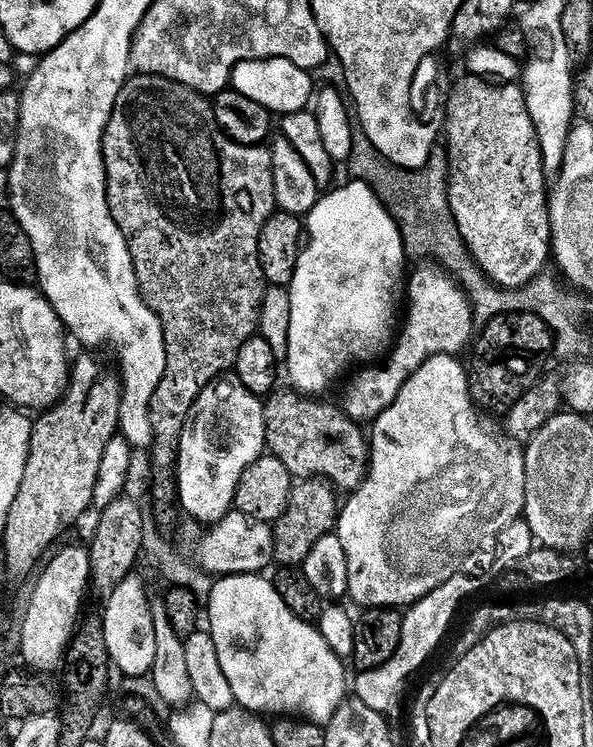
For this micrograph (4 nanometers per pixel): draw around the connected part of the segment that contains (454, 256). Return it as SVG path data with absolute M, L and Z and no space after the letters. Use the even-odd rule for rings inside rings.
M356 130L352 133L352 145L350 146L349 156L346 161L346 167L352 171L351 175L364 184L372 187L372 192L382 201L384 209L390 213L396 220L396 225L400 228L400 237L404 240L404 251L409 257L420 256L416 258L428 258L433 252L437 256L435 259L443 266L444 270L450 273L467 291L470 293L470 300L473 305L479 306L484 300L484 284L486 277L475 264L464 247L464 240L460 237L458 226L454 222L454 214L450 210L448 201L448 162L447 159L440 158L429 159L423 168L403 168L394 162L390 162L366 138L366 134Z

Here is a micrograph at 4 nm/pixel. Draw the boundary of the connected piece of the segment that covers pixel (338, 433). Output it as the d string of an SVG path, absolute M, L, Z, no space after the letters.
M276 390L263 401L264 442L269 453L281 460L292 478L320 477L337 489L354 490L368 473L370 444L359 423L345 415L343 407L323 404L320 398L309 398L295 390Z

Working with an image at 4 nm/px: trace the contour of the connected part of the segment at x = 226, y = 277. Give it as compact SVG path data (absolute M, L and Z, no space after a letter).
M172 84L164 93L154 93L149 104L134 109L129 116L123 106L117 107L113 111L104 132L104 169L108 179L106 188L108 208L112 211L112 217L118 230L122 230L130 252L136 252L142 258L142 260L132 260L132 265L138 266L136 280L142 280L144 288L146 288L146 290L141 290L140 294L146 294L144 300L146 306L150 306L150 310L156 312L158 322L164 331L166 366L158 386L154 386L154 394L148 403L150 426L152 427L150 453L152 452L154 467L171 469L176 463L176 451L196 403L196 395L209 382L231 369L234 358L238 354L238 346L242 346L242 342L246 342L246 338L250 338L257 331L260 322L260 303L264 297L266 281L262 274L262 266L258 262L258 234L264 223L272 217L276 208L274 178L272 177L272 153L267 147L259 144L239 144L231 140L216 124L207 95L195 92L192 88L185 88L183 84Z

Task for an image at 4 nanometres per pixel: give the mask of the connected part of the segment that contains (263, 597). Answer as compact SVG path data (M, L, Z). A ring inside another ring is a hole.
M237 572L234 576L222 576L213 579L212 589L208 592L208 604L206 600L206 631L212 636L214 649L217 650L218 666L222 668L227 682L230 684L232 699L239 707L253 713L276 712L272 714L295 714L297 717L311 720L314 724L323 725L336 713L336 707L346 698L344 692L344 664L345 661L330 650L326 638L322 638L319 627L315 623L301 620L299 616L290 611L286 602L280 596L280 589L275 583L267 580L267 575L253 574L251 572Z

